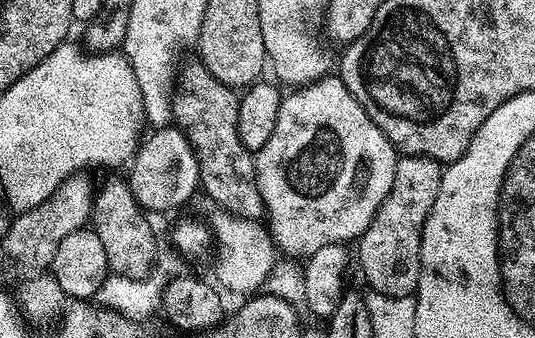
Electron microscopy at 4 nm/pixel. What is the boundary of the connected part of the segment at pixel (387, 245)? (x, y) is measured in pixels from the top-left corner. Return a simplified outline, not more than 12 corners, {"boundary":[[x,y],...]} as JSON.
{"boundary":[[401,155],[359,237],[368,288],[412,296],[441,161]]}

